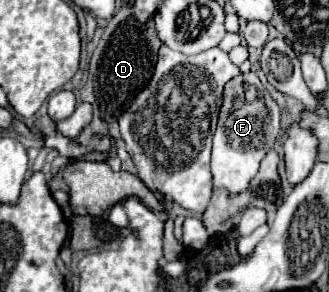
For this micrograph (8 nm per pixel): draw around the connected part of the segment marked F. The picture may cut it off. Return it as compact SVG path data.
M255 73L239 75L225 85L223 107L211 151L211 175L215 189L227 189L233 197L243 193L243 187L247 187L255 177L261 159L267 155L267 151L271 151L279 135L279 117L279 105Z

